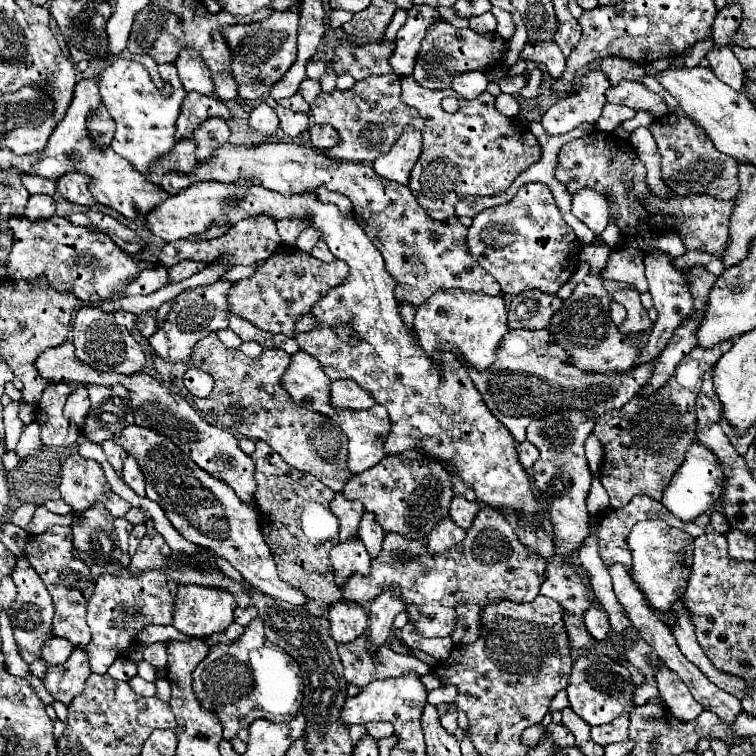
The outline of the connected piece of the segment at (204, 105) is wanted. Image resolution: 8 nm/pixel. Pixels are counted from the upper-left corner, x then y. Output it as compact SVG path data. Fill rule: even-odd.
M194 91L186 93L186 99L182 103L182 111L176 123L176 139L186 139L202 121L206 121L208 117L222 117L222 119L230 119L230 111L226 109L224 103L220 103L214 97L208 95L198 95Z

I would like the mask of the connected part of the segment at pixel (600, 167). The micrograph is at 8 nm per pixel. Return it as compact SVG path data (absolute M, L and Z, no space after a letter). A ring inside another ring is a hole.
M594 129L588 135L562 145L554 177L566 185L570 195L580 189L604 193L606 201L610 201L610 219L620 229L622 245L642 235L642 231L678 231L686 251L710 251L710 255L718 255L718 251L726 249L734 201L718 201L710 195L682 197L674 193L670 193L668 199L658 199L646 185L646 167L638 159L634 145L616 133L602 135L602 131Z

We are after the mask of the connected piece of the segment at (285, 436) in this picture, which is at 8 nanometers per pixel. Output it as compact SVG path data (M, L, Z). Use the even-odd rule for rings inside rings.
M210 333L208 337L200 339L194 345L190 363L166 362L155 351L150 355L161 380L168 385L174 385L174 389L186 397L186 401L204 421L222 429L230 429L236 437L266 441L290 467L312 473L316 479L320 479L326 487L330 487L336 493L340 493L346 481L352 477L346 463L346 443L348 443L346 433L330 417L296 407L288 397L288 393L284 391L280 377L284 375L290 363L290 355L286 351L264 349L260 357L252 359L238 349L228 349L226 345L220 343L216 333ZM190 367L196 367L212 375L214 389L208 397L198 399L186 389L183 377L186 369Z

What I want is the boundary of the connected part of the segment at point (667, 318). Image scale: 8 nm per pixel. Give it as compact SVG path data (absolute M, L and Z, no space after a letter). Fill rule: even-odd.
M646 255L644 259L644 265L646 265L646 279L648 279L648 285L650 285L650 295L654 299L654 307L658 311L658 321L654 323L654 329L648 337L648 343L646 347L640 351L634 367L638 365L644 365L644 363L650 363L650 359L656 359L662 349L666 347L666 343L670 341L674 329L678 327L678 323L690 313L692 309L692 297L690 297L690 289L686 285L686 279L680 277L680 273L668 263L668 257L666 255Z

